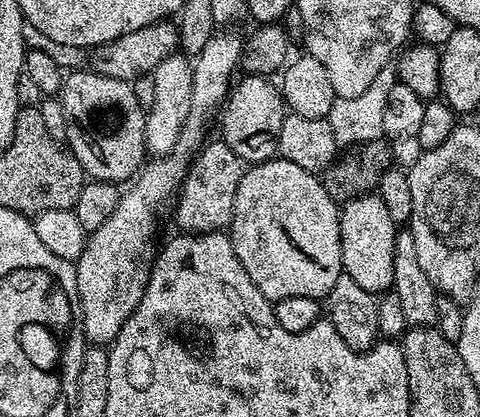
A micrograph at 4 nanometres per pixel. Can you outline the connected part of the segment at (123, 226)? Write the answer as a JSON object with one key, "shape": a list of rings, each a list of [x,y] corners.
{"shape":[[[216,31],[212,34],[193,60],[190,113],[174,149],[169,155],[153,158],[135,176],[131,184],[133,187],[121,194],[118,209],[114,209],[110,221],[106,221],[102,229],[89,234],[82,257],[74,264],[78,277],[80,322],[84,325],[84,338],[89,344],[111,344],[138,305],[150,274],[152,242],[156,239],[156,214],[171,195],[173,198],[179,192],[196,152],[204,146],[204,134],[208,131],[212,112],[217,112],[227,98],[232,87],[232,75],[241,64],[243,44],[243,38],[234,33]]]}

